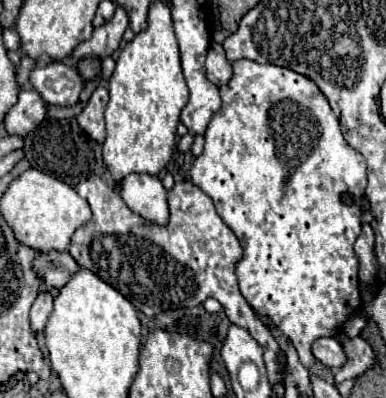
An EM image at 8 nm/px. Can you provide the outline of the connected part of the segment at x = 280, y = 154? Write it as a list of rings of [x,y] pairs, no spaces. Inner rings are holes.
[[[239,59],[233,61],[233,77],[219,91],[223,105],[209,121],[203,153],[191,167],[191,181],[213,199],[219,217],[243,247],[243,257],[235,265],[241,295],[257,313],[271,317],[295,345],[301,363],[311,367],[317,363],[311,345],[321,337],[335,337],[339,327],[361,311],[353,243],[361,233],[365,159],[347,145],[321,89],[293,69]]]

